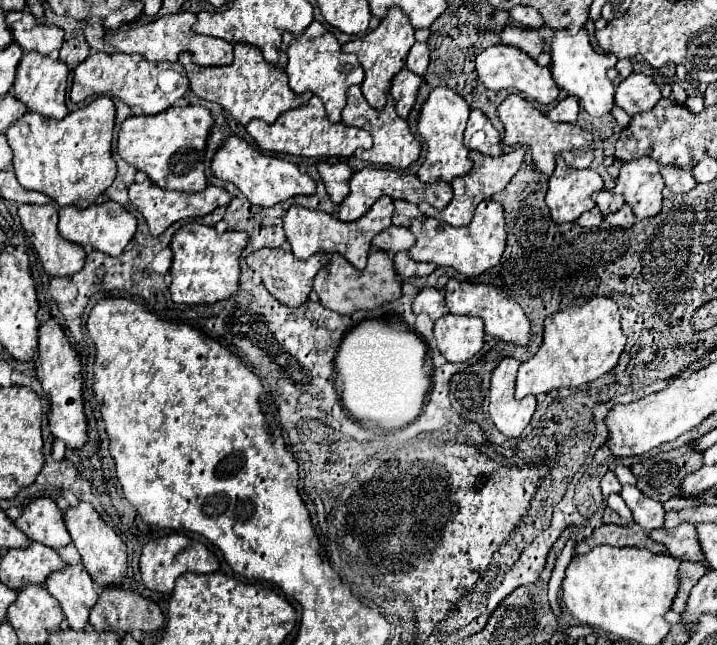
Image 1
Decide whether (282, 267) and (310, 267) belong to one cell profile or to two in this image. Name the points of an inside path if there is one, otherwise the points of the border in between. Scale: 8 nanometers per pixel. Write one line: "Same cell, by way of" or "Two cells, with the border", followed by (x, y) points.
Same cell, by way of (296, 269)

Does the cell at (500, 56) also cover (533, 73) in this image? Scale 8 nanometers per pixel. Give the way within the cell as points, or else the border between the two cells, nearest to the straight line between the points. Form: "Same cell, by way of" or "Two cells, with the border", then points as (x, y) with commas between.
Same cell, by way of (508, 59), (516, 71)

